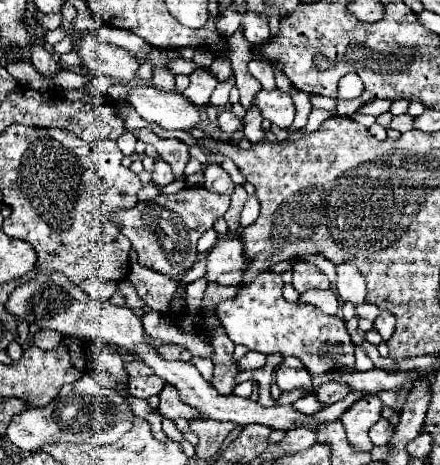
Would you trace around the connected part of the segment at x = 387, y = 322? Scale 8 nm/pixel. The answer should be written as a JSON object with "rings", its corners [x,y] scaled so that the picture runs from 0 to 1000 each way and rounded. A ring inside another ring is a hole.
{"rings":[[[868,671],[855,692],[850,692],[850,705],[864,714],[870,731],[884,731],[898,710],[900,686],[886,671]]]}

